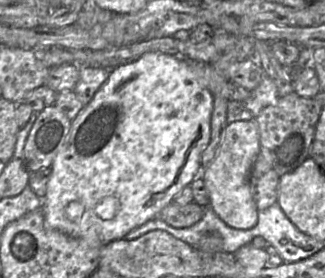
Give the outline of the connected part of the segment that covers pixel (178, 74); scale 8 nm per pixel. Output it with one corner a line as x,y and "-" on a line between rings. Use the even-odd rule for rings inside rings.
147,52
138,59
111,70
109,78
72,120
66,142
51,165
51,176
47,183
46,194
42,199
44,220
49,227
73,238
84,239
91,247
104,247
110,242
125,238
132,229
157,217
158,213
171,203
177,192
193,182
201,166
202,152
211,139
214,95
203,85
201,79
197,78
185,59
190,58
179,58
161,52

